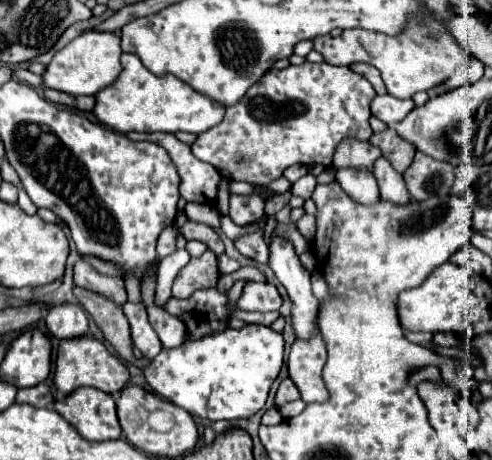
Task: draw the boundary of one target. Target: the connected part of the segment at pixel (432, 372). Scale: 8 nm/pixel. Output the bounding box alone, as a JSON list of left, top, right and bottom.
[407,366,442,386]

